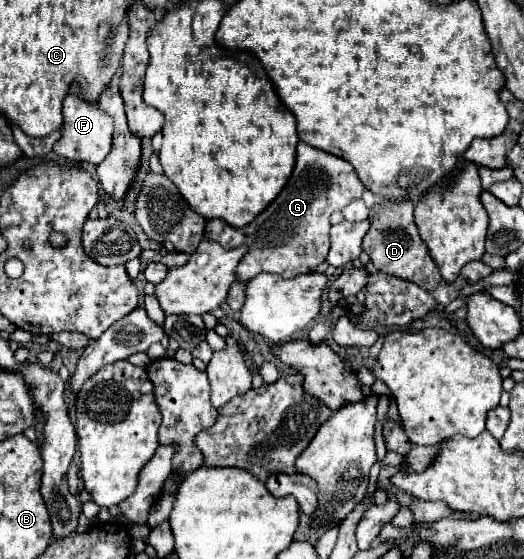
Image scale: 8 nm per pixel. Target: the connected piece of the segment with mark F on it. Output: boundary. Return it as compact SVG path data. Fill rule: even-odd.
M73 86L75 90L71 90L69 96L63 100L63 128L61 138L53 146L53 152L69 162L91 162L97 166L105 160L105 156L111 150L113 120L97 104L85 104L85 100L79 98L79 86Z

